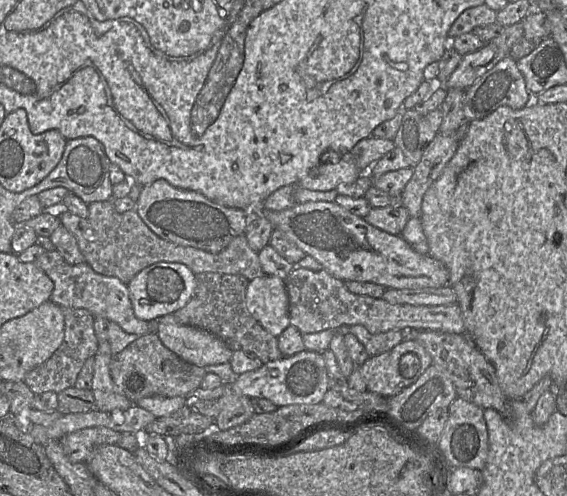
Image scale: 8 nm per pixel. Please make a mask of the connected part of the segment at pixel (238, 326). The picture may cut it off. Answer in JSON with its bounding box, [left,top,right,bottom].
[173,272,284,364]

